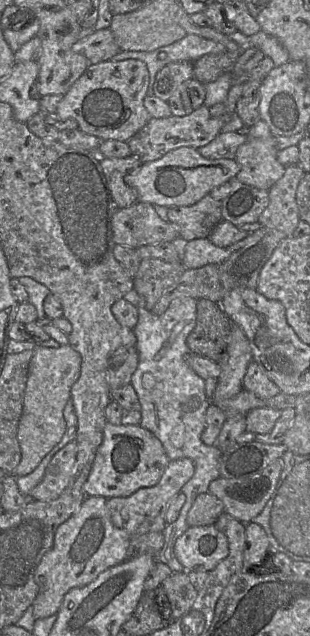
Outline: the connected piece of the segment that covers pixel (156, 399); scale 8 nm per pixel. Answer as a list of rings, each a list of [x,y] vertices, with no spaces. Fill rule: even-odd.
[[[139,297],[138,322],[133,332],[136,337],[138,365],[130,384],[133,386],[139,402],[140,426],[151,431],[162,443],[169,460],[191,459],[195,465],[192,478],[182,487],[186,496],[177,520],[167,524],[164,534],[164,546],[156,556],[156,560],[166,564],[173,573],[185,571],[177,559],[174,546],[177,539],[189,528],[187,515],[199,494],[209,493],[209,485],[220,478],[222,451],[215,445],[203,443],[201,434],[205,428],[205,413],[211,404],[205,392],[205,380],[197,375],[187,364],[186,357],[190,353],[187,337],[196,325],[197,300],[192,297],[176,298],[171,301],[162,315],[155,315],[146,309],[144,301]],[[144,373],[151,373],[155,378],[155,386],[147,389],[142,383]]]

